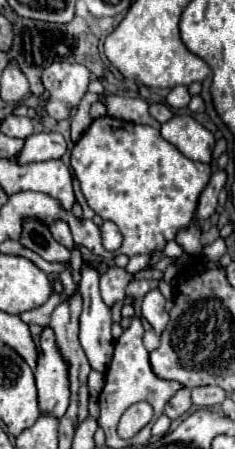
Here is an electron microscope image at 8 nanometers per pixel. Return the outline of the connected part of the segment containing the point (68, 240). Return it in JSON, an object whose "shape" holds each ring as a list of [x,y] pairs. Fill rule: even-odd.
{"shape":[[[60,221],[60,225],[50,225],[52,229],[52,235],[56,237],[58,243],[62,243],[68,251],[74,249],[74,239],[72,239],[72,233],[68,229],[68,225],[64,225],[64,221]]]}

